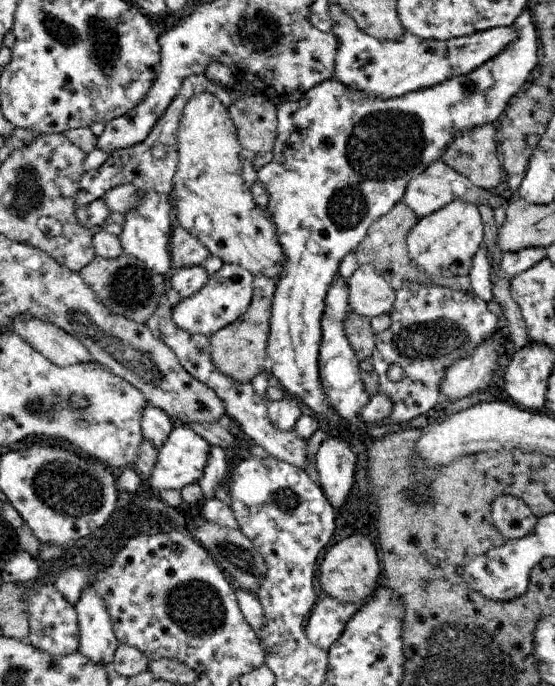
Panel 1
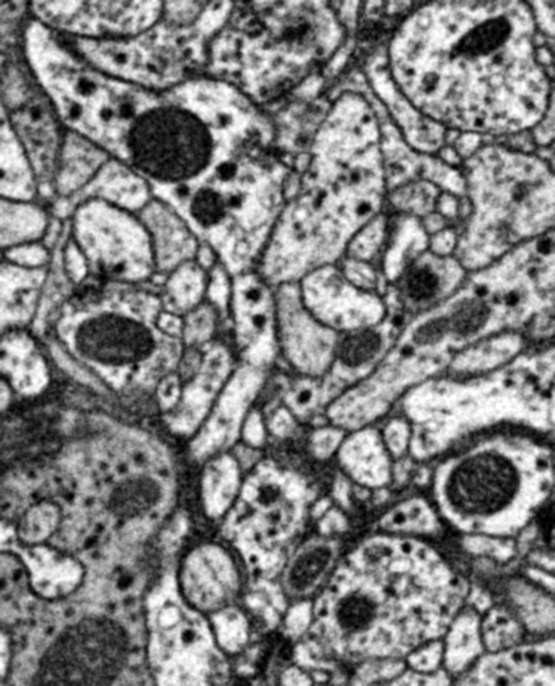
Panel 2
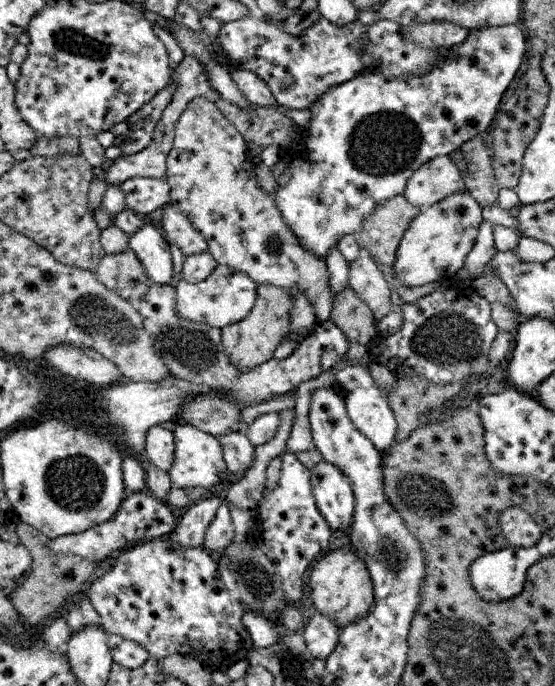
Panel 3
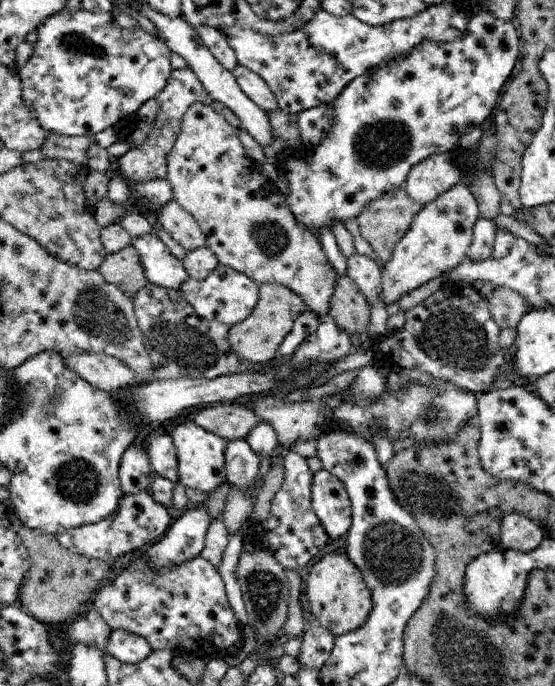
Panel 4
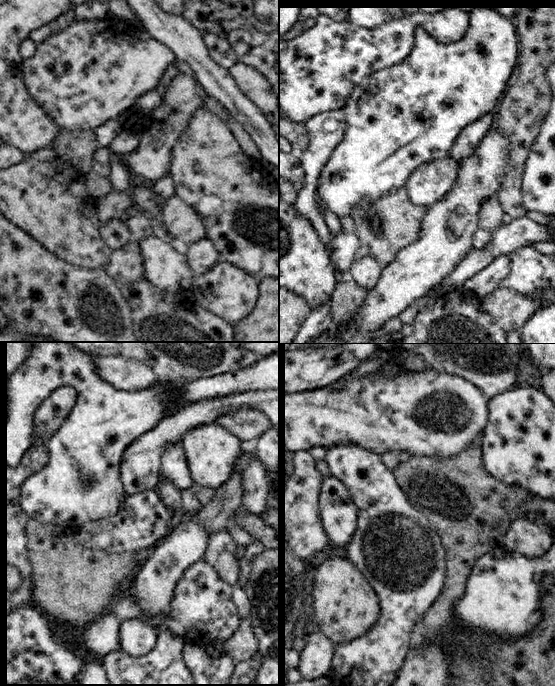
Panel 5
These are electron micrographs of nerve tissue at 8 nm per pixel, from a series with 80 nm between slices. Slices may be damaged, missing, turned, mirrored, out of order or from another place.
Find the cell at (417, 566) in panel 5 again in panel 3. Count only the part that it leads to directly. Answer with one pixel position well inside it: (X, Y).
(370, 660)

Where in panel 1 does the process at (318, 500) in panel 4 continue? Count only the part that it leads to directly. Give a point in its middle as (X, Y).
(336, 465)

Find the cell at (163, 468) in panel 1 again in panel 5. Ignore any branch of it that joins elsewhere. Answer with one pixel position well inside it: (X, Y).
(213, 451)

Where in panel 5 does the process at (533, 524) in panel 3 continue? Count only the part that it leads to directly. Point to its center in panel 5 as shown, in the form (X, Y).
(524, 536)

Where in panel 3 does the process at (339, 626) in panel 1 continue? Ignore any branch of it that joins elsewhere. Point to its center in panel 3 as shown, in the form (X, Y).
(321, 636)

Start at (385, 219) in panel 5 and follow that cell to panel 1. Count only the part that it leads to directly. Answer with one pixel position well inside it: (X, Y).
(385, 247)

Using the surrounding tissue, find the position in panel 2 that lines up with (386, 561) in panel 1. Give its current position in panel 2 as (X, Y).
(168, 561)

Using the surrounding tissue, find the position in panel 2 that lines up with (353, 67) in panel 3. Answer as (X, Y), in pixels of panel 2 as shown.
(201, 67)

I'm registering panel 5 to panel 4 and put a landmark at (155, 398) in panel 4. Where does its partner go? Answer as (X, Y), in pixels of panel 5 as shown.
(162, 395)

